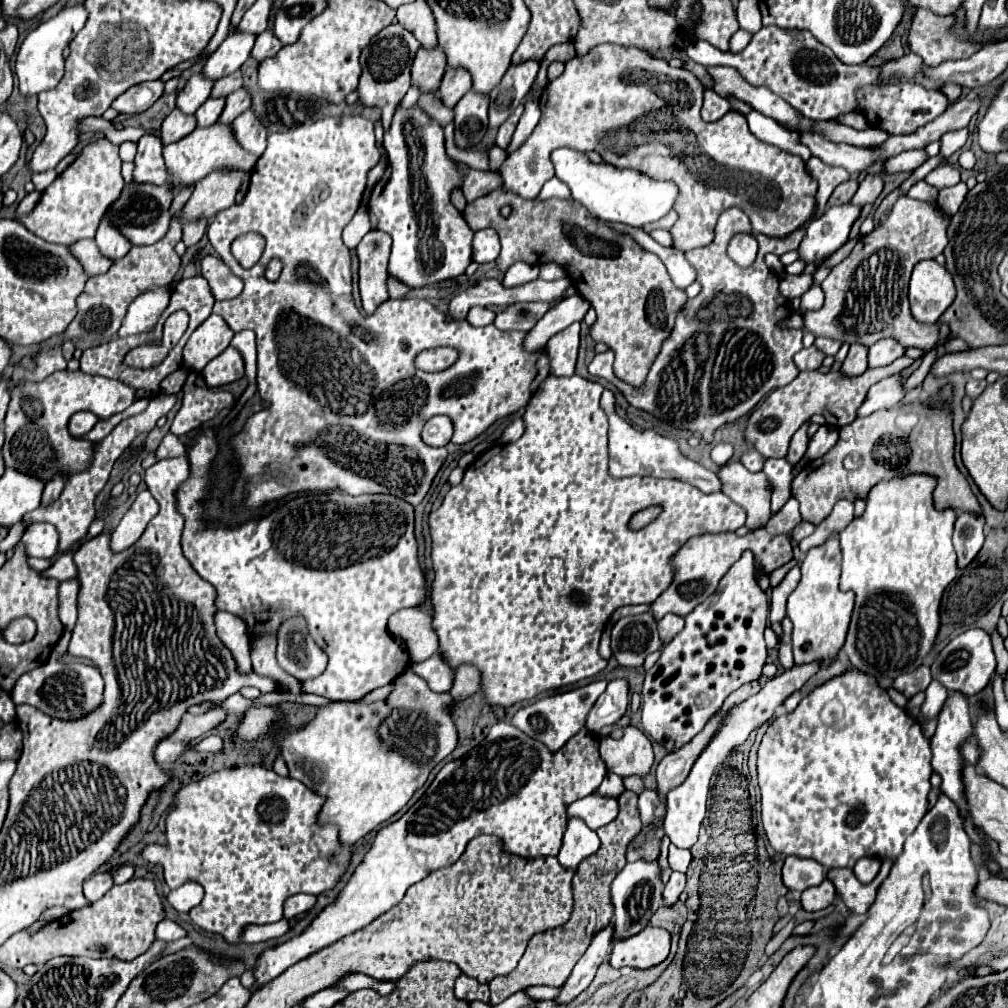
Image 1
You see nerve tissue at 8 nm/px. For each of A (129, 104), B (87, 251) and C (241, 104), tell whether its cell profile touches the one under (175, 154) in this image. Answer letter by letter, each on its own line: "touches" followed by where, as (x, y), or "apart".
A: apart
B: apart
C: touches (223, 123)

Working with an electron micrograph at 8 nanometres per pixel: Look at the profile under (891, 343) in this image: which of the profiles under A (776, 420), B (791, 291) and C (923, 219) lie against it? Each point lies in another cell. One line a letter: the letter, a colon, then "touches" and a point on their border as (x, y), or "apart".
A: touches (887, 364)
B: apart
C: touches (889, 336)

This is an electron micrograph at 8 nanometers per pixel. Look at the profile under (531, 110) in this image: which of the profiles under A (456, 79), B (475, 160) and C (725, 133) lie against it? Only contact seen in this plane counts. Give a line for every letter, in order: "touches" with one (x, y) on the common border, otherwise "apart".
A: apart
B: apart
C: touches (533, 128)

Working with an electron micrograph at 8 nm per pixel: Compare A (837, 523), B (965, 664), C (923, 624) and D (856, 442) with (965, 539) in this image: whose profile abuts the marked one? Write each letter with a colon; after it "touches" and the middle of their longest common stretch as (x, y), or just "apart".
A: apart
B: apart
C: touches (953, 544)
D: touches (970, 513)

